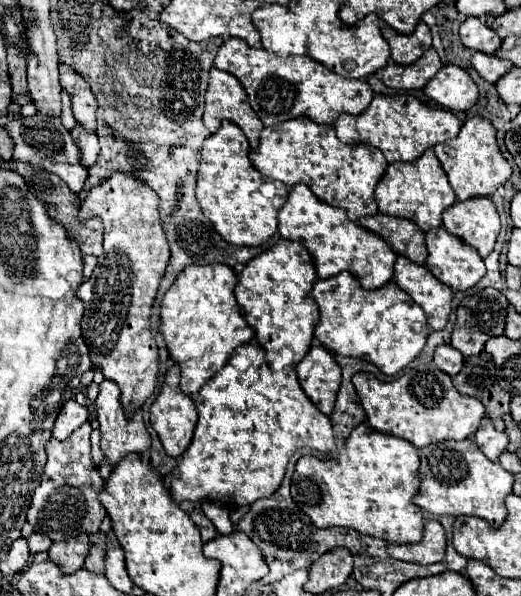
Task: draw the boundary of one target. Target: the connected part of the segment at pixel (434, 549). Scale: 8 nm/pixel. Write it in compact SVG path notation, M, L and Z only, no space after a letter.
M428 521L420 543L414 543L414 545L390 543L388 555L400 561L408 561L408 563L430 565L430 563L444 561L444 549L446 549L444 527L438 521Z

